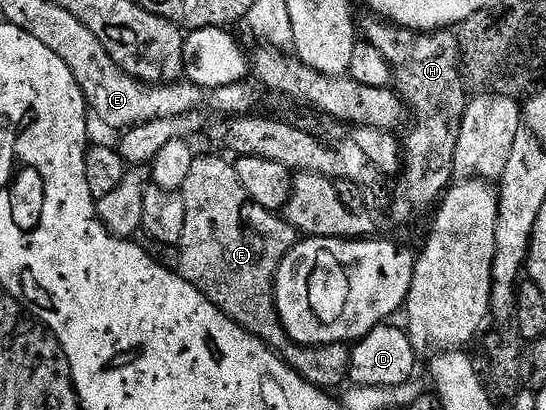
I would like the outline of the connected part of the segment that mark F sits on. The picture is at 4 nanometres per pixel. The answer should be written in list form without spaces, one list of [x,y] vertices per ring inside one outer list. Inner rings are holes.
[[[198,155],[191,166],[187,182],[179,189],[183,206],[187,206],[187,226],[183,226],[183,238],[179,245],[180,276],[191,282],[191,286],[198,288],[220,312],[230,316],[240,328],[258,336],[268,348],[276,350],[285,364],[298,372],[308,384],[322,390],[337,390],[333,389],[337,387],[340,389],[349,380],[350,345],[321,344],[312,348],[306,344],[295,344],[285,333],[277,313],[277,299],[273,287],[283,258],[292,250],[293,245],[298,243],[297,229],[290,226],[288,220],[278,213],[263,210],[263,206],[256,204],[247,194],[247,190],[243,190],[243,182],[239,182],[236,167],[224,155],[216,155]]]

